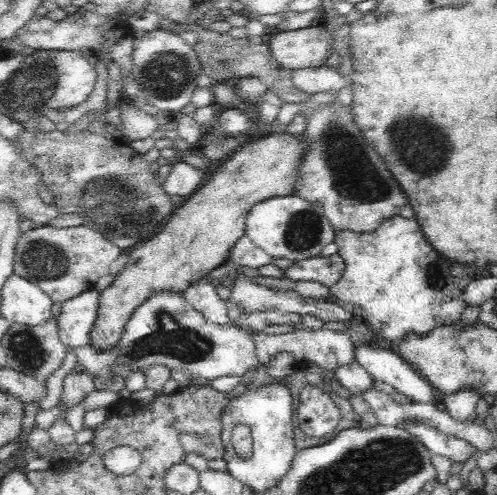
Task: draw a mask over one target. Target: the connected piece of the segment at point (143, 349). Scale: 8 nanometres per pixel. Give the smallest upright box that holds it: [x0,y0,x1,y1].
[75,294,260,381]

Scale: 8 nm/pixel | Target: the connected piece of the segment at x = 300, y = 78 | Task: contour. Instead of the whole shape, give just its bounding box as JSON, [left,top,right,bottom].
[291,65,350,94]

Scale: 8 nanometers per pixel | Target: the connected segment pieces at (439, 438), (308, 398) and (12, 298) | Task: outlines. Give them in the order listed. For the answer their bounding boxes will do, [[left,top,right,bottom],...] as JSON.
[[397,421,481,464],[298,386,341,437],[1,274,52,325]]

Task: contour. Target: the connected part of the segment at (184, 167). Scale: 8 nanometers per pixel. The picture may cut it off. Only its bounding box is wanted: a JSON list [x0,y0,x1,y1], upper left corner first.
[162,161,208,198]

